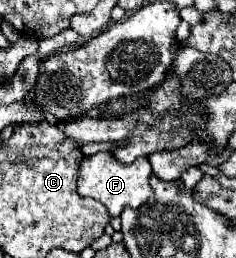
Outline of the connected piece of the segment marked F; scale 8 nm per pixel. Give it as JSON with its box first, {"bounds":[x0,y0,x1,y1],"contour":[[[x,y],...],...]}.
{"bounds":[77,152,151,216],"contour":[[[97,152],[93,156],[83,158],[79,168],[79,178],[77,178],[77,192],[81,196],[91,196],[99,200],[111,216],[119,216],[127,206],[139,208],[151,196],[149,174],[151,174],[151,166],[147,158],[137,158],[131,164],[121,164],[111,154]]]}

